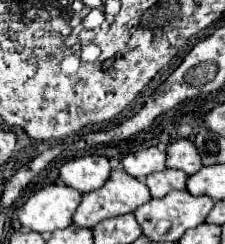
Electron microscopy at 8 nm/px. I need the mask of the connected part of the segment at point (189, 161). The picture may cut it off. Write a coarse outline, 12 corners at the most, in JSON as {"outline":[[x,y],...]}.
{"outline":[[190,139],[166,149],[166,167],[194,175],[202,169],[200,153]]}

